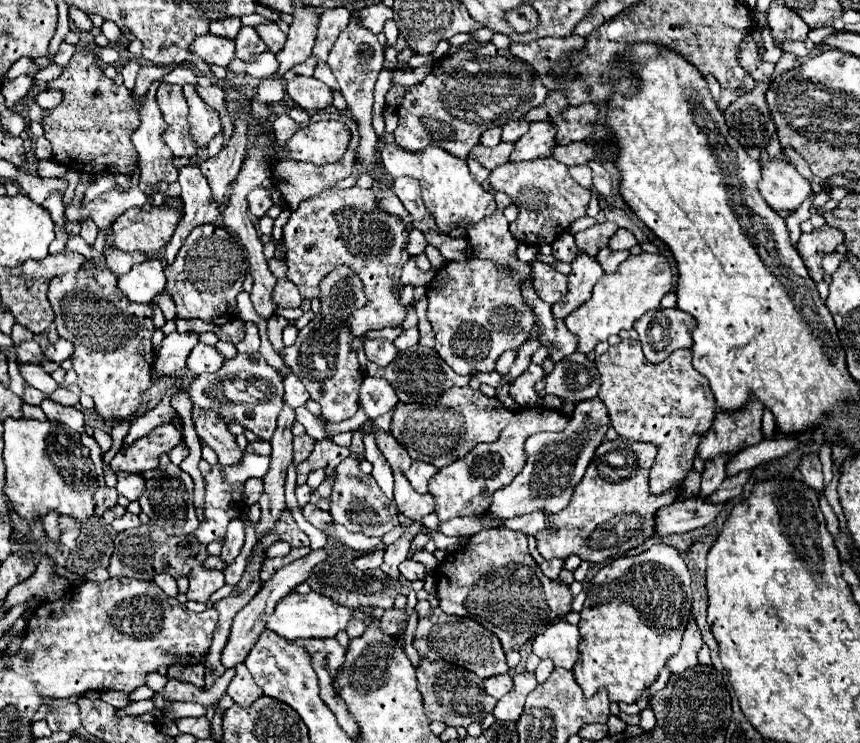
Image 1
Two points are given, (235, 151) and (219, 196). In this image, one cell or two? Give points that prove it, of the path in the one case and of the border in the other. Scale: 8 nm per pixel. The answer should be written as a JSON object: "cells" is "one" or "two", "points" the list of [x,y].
{"cells":"one","points":[[219,184]]}

